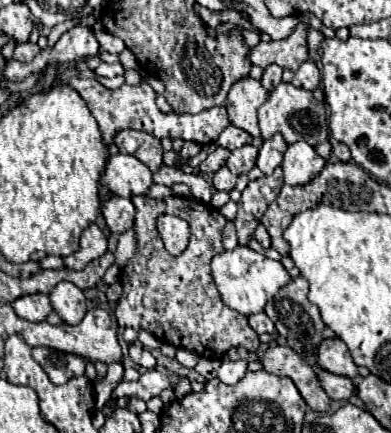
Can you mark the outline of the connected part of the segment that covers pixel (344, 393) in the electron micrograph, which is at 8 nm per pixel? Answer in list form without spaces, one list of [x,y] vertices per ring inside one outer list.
[[[317,370],[319,380],[323,390],[333,398],[333,400],[349,400],[355,394],[355,384],[351,382],[351,378],[345,376],[337,376],[325,370]]]

